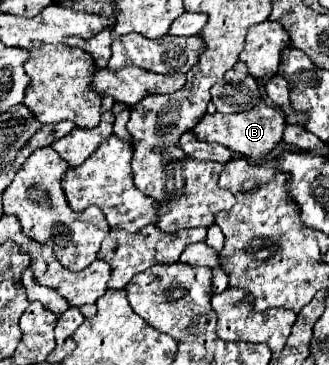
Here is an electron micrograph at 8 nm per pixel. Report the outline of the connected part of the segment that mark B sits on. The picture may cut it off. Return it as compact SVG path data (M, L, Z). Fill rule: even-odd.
M260 102L256 108L248 110L248 112L240 112L240 114L206 114L198 126L194 128L198 140L204 142L216 142L216 144L224 144L226 148L238 152L240 156L248 156L256 162L266 162L268 154L276 148L276 144L282 140L284 134L284 116L280 114L280 110L268 106L268 102Z

